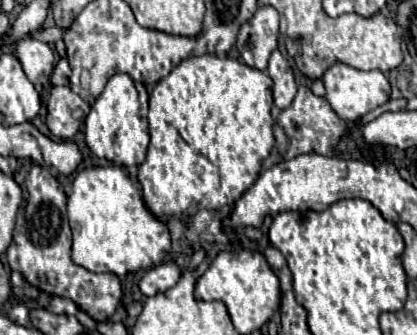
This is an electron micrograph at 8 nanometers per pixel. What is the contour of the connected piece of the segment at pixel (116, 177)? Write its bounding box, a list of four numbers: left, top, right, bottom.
[67,166,171,276]

